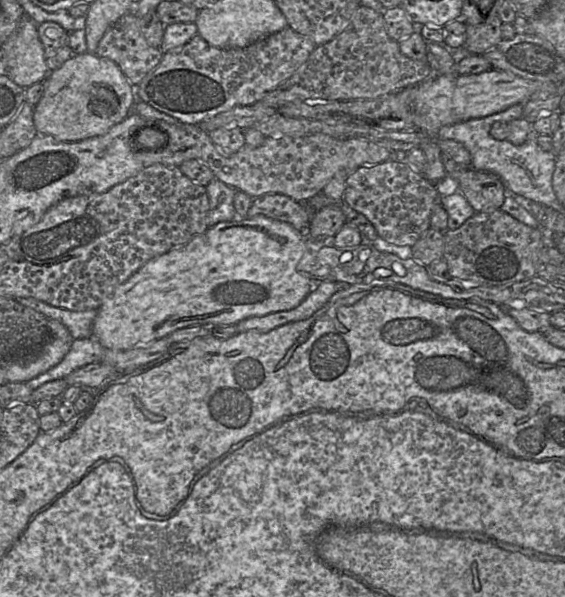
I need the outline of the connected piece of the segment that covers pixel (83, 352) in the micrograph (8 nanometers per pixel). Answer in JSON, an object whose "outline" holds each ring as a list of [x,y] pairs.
{"outline":[[[93,337],[74,339],[69,352],[60,363],[25,384],[33,391],[46,382],[65,379],[74,370],[100,362],[105,348]]]}

